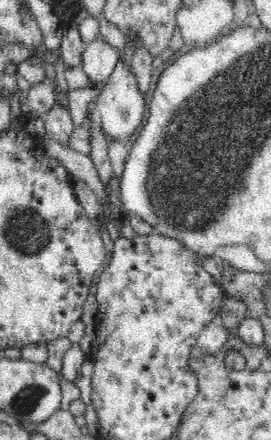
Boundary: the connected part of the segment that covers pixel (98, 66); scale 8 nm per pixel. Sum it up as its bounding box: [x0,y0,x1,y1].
[81,36,119,83]

